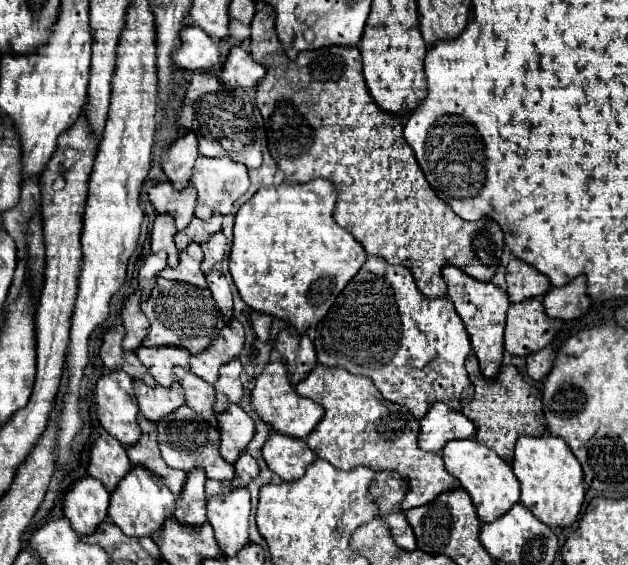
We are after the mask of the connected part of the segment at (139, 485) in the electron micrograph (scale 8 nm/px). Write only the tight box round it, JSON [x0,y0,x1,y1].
[107,466,175,538]

